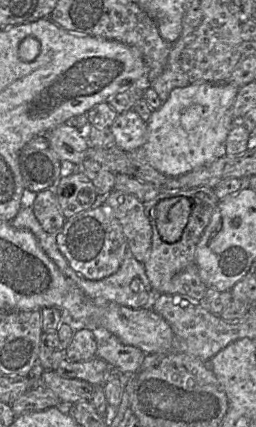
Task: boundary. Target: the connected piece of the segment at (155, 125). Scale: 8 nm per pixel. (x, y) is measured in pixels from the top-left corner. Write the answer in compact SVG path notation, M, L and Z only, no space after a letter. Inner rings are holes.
M190 83L186 87L175 88L160 108L152 111L147 121L147 140L142 146L149 164L168 177L178 177L195 169L206 166L217 158L226 155L226 140L231 128L235 125L232 117L232 106L239 87L231 83ZM191 105L200 105L203 114L198 125L185 131L180 125L182 112Z

